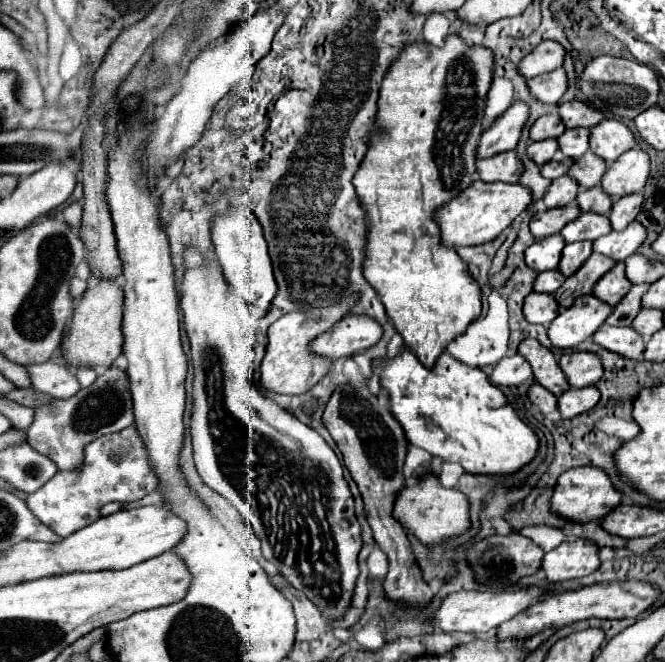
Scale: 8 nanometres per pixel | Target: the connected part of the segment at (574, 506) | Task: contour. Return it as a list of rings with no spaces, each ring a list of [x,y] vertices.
[[[575,467],[565,471],[555,485],[555,493],[551,497],[553,511],[569,521],[587,523],[587,521],[599,521],[605,519],[615,507],[621,505],[621,493],[613,487],[611,477],[601,467]]]

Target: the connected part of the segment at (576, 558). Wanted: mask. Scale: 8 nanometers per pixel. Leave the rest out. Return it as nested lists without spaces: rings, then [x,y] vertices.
[[[575,539],[561,543],[543,557],[543,569],[547,581],[559,583],[593,573],[601,565],[599,545],[591,539]]]

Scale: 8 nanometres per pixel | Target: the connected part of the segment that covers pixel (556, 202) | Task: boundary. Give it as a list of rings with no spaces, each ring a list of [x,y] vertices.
[[[563,175],[559,179],[555,179],[549,187],[549,191],[545,193],[543,201],[545,205],[551,209],[551,207],[565,207],[565,205],[571,205],[575,203],[577,199],[577,191],[579,191],[579,183],[569,177],[569,175]]]

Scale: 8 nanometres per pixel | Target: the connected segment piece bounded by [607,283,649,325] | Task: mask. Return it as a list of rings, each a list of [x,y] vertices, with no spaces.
[[[641,283],[641,285],[633,285],[631,291],[621,299],[621,303],[613,309],[613,313],[609,315],[607,323],[609,325],[631,325],[633,319],[639,315],[641,311],[641,297],[647,293],[649,283]]]

